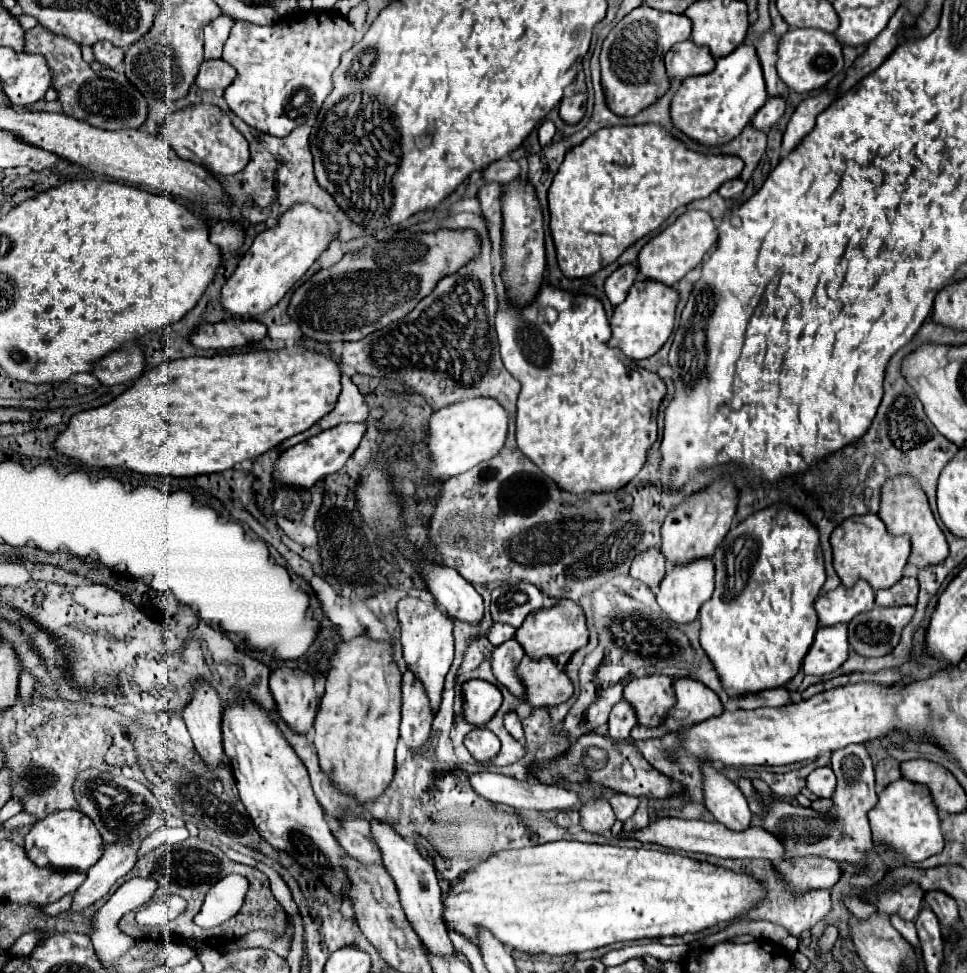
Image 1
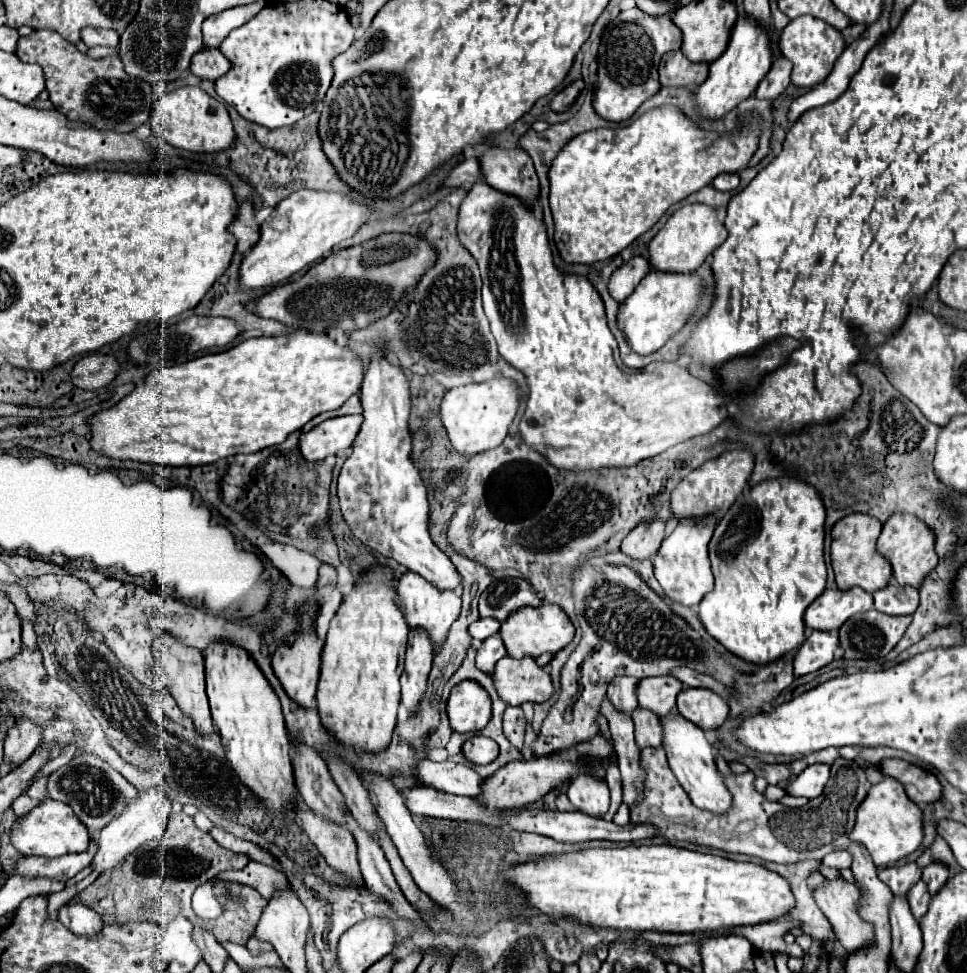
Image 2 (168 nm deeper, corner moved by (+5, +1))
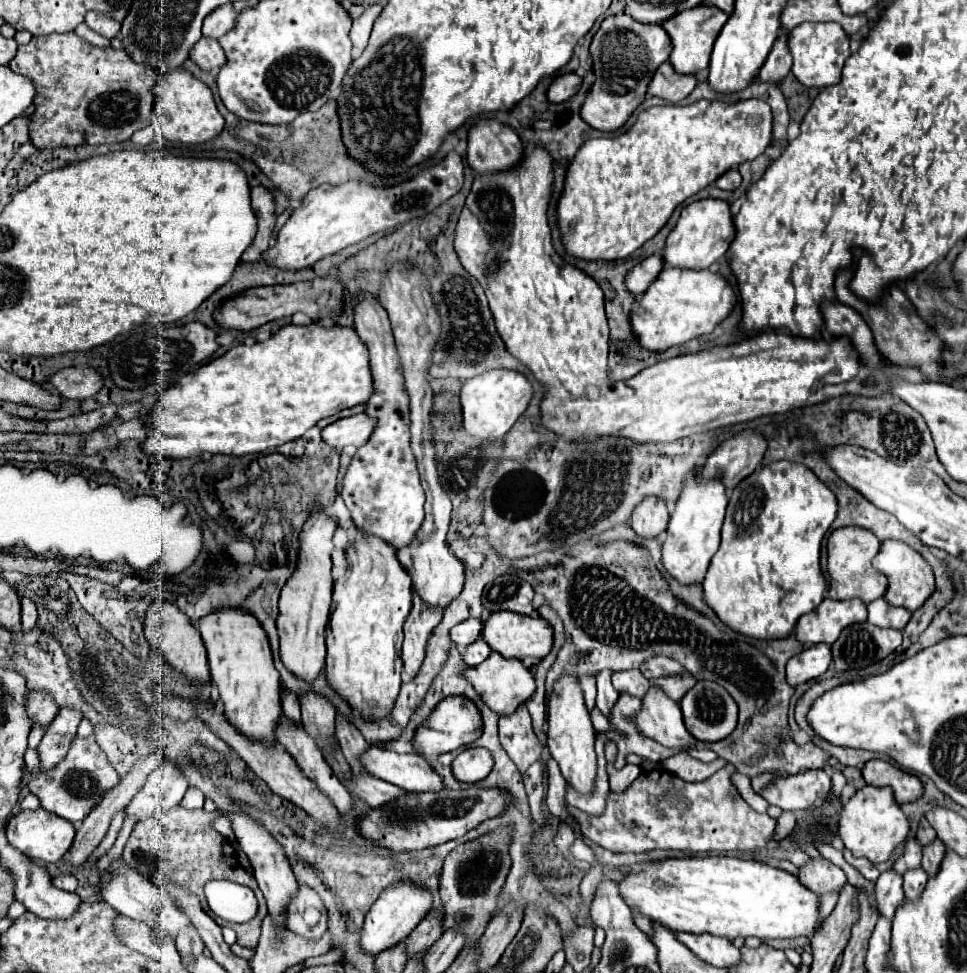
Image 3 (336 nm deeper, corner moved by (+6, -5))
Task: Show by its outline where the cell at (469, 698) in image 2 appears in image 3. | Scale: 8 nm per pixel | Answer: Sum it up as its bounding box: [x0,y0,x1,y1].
[413,697,481,759]

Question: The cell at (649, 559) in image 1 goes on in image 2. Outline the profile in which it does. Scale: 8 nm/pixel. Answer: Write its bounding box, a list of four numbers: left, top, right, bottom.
[622,519,664,561]

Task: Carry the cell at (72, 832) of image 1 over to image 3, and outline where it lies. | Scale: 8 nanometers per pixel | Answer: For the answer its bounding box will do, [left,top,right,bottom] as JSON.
[7,807,75,863]

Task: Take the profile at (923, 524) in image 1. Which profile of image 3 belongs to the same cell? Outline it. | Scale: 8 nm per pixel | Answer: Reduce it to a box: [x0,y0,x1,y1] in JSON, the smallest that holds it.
[873,541,935,611]

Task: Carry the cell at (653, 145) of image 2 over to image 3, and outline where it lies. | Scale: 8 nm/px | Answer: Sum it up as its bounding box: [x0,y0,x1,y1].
[557,99,771,261]

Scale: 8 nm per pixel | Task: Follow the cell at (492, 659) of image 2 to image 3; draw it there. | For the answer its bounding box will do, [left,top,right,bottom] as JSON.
[463,639,491,667]

